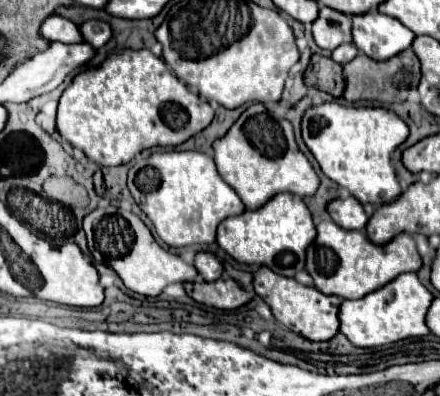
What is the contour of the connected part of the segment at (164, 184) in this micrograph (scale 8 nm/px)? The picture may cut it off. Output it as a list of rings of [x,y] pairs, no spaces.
[[[156,152],[150,158],[138,160],[128,172],[128,188],[136,204],[148,214],[158,236],[174,248],[190,244],[212,244],[216,240],[216,228],[224,218],[238,216],[246,210],[238,194],[220,178],[214,158],[202,152]]]

